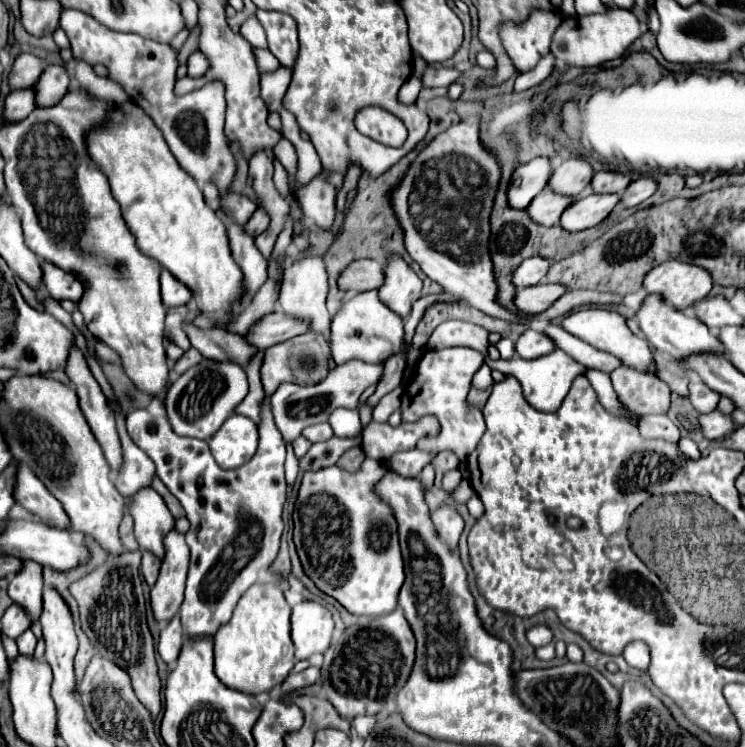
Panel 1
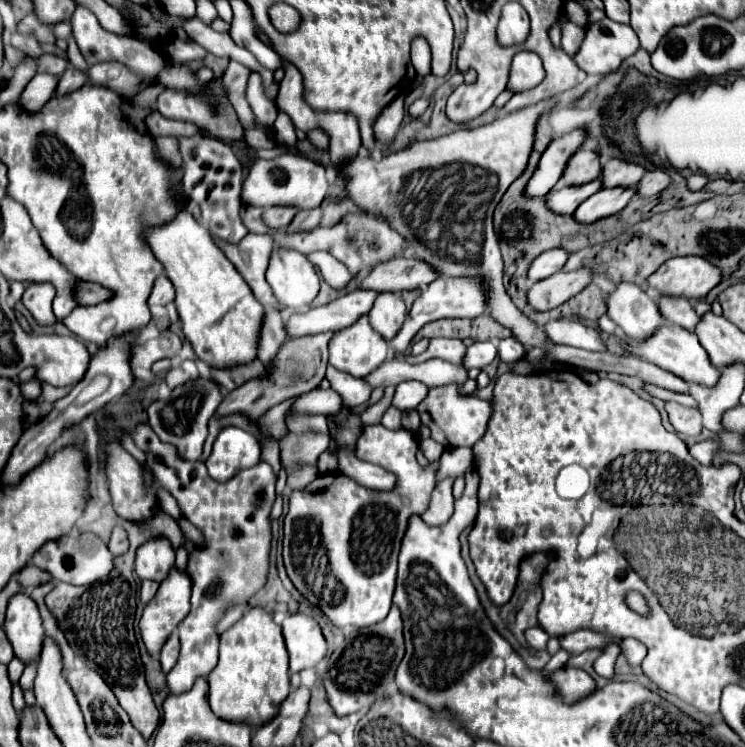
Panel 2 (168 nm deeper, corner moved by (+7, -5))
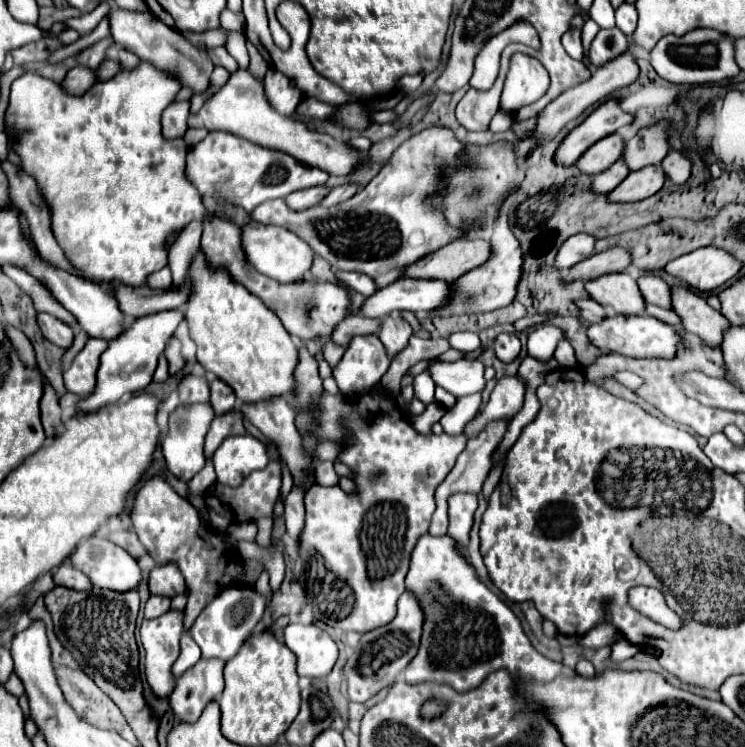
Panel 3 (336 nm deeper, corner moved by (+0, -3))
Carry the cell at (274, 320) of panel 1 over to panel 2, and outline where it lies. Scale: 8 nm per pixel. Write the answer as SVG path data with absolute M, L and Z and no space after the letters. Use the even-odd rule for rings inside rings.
M357 289L353 293L347 293L331 301L329 305L311 309L307 315L291 315L285 329L289 337L315 335L315 333L325 333L325 331L341 331L353 325L357 319L361 319L361 315L367 315L377 295L379 295L377 291Z

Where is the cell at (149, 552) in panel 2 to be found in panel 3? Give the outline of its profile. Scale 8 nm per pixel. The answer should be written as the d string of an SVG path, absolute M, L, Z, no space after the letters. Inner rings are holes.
M170 561L170 563L164 563L164 565L152 567L148 587L150 587L150 593L174 597L174 595L178 595L186 589L186 583L184 583L184 577L182 577L178 565Z

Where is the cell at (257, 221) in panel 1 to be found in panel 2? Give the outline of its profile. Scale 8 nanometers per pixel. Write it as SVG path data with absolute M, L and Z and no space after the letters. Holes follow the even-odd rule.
M269 207L263 213L263 219L269 227L287 227L293 221L293 215L297 213L295 207Z

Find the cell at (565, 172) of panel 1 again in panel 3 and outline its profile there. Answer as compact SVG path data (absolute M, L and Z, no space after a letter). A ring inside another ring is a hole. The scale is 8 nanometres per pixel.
M612 133L598 143L594 143L578 161L576 167L586 175L598 175L606 171L612 163L620 159L624 151L624 139L618 133Z

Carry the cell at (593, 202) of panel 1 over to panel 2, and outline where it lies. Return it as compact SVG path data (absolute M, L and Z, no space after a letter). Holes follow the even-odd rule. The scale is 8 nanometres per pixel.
M605 187L591 195L587 201L583 201L573 213L573 217L579 223L593 223L595 219L615 215L625 209L625 205L633 199L635 193L635 187Z

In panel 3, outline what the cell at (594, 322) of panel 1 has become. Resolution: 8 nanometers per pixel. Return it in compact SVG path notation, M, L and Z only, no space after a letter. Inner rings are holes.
M542 323L542 325L536 325L536 329L530 333L530 357L534 357L536 361L550 361L558 343L562 339L568 339L566 337L566 331L556 327L556 325L550 325L550 323Z

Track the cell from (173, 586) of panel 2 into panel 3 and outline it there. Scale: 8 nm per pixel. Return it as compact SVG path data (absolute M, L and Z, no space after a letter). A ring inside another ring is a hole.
M168 609L164 615L156 619L144 619L140 627L140 639L146 649L146 679L158 697L168 697L174 689L170 669L180 653L178 643L180 643L182 631L184 631L184 609Z

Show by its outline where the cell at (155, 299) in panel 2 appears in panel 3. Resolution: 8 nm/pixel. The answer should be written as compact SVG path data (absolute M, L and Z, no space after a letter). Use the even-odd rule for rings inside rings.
M164 267L156 273L152 273L152 277L148 277L148 287L150 289L170 289L172 287L172 275L170 269Z

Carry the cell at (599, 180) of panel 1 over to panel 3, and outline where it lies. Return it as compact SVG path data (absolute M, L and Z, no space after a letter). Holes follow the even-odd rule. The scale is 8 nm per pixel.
M666 123L646 127L626 143L622 159L630 171L638 171L650 165L660 165L660 161L666 157L670 149L664 129L666 129Z

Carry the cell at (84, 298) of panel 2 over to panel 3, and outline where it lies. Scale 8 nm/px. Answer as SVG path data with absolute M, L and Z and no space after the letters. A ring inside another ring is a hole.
M184 283L182 289L168 289L168 291L152 291L146 285L144 287L128 287L128 285L114 285L110 295L118 301L120 311L126 315L126 325L142 315L160 313L166 309L176 309L182 303L186 303L190 295L188 283Z

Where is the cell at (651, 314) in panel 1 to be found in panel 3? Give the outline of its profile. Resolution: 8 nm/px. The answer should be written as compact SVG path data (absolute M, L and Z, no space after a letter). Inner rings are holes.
M610 273L596 281L588 281L586 287L594 301L612 307L616 315L642 315L646 309L640 287L628 273Z

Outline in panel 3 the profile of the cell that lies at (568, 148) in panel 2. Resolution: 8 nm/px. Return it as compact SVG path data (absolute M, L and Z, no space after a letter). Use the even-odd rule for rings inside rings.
M616 101L602 103L596 111L592 111L578 127L574 127L560 143L560 147L554 153L556 165L574 165L578 157L596 141L600 141L606 135L616 133L620 127L630 125L632 115L622 113Z

